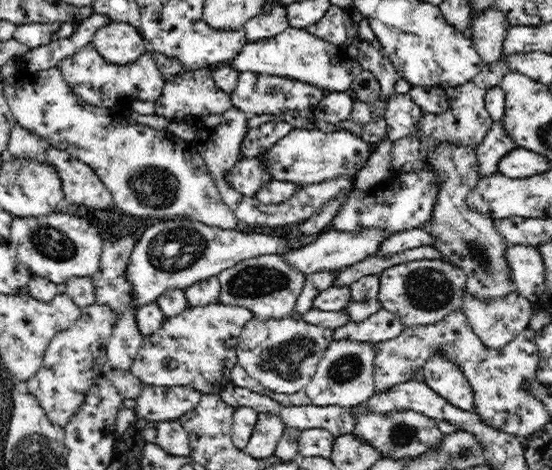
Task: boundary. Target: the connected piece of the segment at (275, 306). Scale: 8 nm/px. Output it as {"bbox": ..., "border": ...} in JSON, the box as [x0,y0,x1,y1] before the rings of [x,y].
{"bbox":[216,254,306,320],"border":[[[265,254],[244,259],[216,275],[221,285],[219,304],[242,305],[259,320],[286,319],[295,309],[295,303],[303,291],[306,276],[287,265],[279,254]]]}

